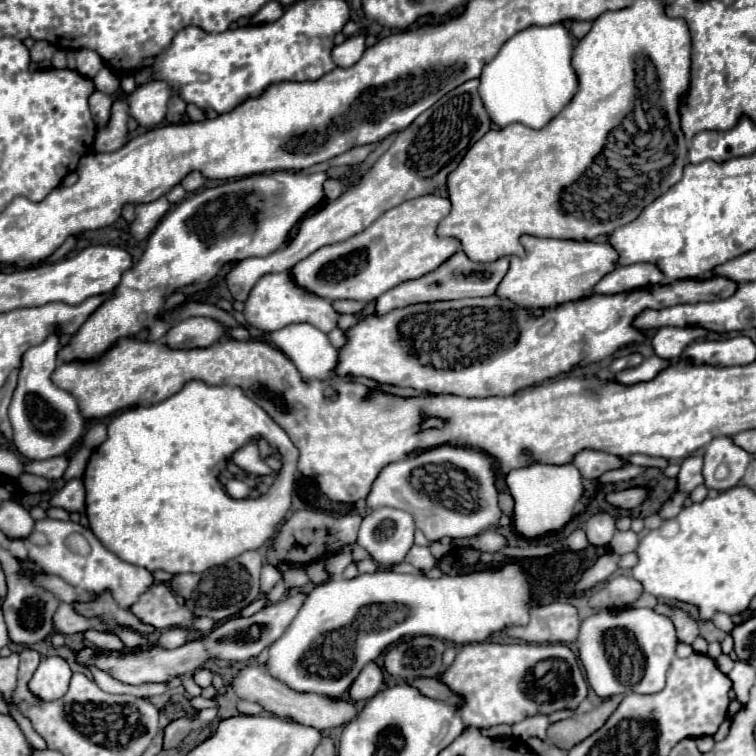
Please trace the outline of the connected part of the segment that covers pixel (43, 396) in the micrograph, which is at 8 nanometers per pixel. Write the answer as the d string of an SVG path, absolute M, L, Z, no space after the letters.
M50 333L44 343L26 351L22 359L18 387L8 409L14 429L14 445L30 461L66 455L72 447L78 445L86 431L86 421L82 419L74 397L68 391L58 389L50 379L52 371L58 365L58 351L60 337L56 333Z

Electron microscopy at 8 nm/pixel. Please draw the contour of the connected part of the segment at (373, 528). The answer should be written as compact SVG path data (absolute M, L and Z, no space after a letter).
M380 507L364 517L358 531L358 545L362 545L380 565L392 567L404 561L414 545L414 531L416 525L410 513Z

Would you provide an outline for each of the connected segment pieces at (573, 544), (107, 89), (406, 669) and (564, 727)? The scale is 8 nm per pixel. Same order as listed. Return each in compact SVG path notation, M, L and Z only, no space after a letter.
M582 529L572 531L572 533L562 541L562 545L564 545L564 547L568 547L568 549L572 549L572 551L582 551L582 549L590 547L588 537L586 537L586 533L584 533Z
M104 67L93 79L97 90L112 96L120 89L120 80L108 67Z
M412 637L386 651L384 669L400 679L438 677L446 643L436 637Z
M612 695L602 701L602 705L594 707L588 713L574 713L572 717L552 723L548 727L548 741L554 743L560 749L572 749L586 737L590 737L594 731L598 731L606 719L616 711L624 695Z

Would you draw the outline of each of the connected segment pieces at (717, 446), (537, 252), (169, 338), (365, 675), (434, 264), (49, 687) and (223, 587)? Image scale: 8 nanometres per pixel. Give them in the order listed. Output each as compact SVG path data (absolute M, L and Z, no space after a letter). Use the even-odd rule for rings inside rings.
M724 435L714 437L704 451L706 487L716 489L716 491L726 491L726 489L736 487L750 461L752 461L752 455L748 451L744 451L742 447L738 447L732 441L732 437L724 437ZM718 465L728 467L730 473L728 473L726 479L716 479L714 477L714 471L718 469Z
M522 235L520 243L526 255L510 257L510 267L500 281L496 295L500 299L510 299L518 307L538 309L554 307L568 301L578 301L592 295L592 287L602 279L602 275L614 269L614 251L602 241L570 241L570 239L540 239Z
M190 317L170 327L164 335L164 343L170 349L204 349L220 341L224 331L226 329L214 319Z
M372 661L360 671L358 679L352 683L350 697L354 701L366 701L370 699L370 695L376 695L382 689L382 685L384 685L384 671L378 663Z
M424 195L400 203L382 213L366 231L318 249L308 259L300 261L292 275L300 287L324 299L354 299L362 303L376 301L388 289L418 279L438 269L454 253L460 251L460 241L454 237L438 237L438 223L450 213L450 199L438 195Z
M44 657L30 681L30 691L40 699L60 699L70 685L72 669L62 657Z
M246 551L236 559L230 559L228 563L220 567L212 567L198 575L174 575L174 579L170 581L170 589L176 595L184 597L184 603L190 609L190 613L196 611L198 617L206 615L216 623L222 623L228 617L238 615L244 607L248 607L252 601L260 597L258 589L260 589L262 565L264 565L264 557L258 551Z

